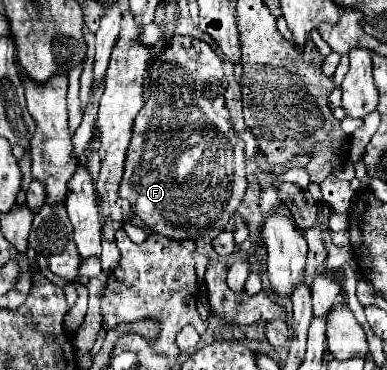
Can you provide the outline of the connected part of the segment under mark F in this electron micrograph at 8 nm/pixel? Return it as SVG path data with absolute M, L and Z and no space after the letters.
M174 35L150 65L150 97L132 127L120 197L130 201L134 215L154 233L170 239L210 243L224 231L246 193L244 141L232 127L232 117L224 101L224 77L224 61L206 41L190 35Z

